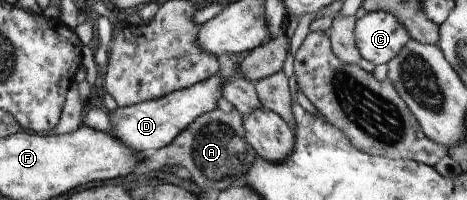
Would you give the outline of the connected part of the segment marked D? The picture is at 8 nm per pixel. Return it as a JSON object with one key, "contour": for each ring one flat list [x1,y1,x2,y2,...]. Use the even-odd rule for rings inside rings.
{"contour":[[215,74,203,82,197,82,189,88,169,93,161,98,135,104,135,106,118,107,115,112,108,113,109,122,111,122,109,132,117,140,133,148,137,154,149,155,171,144,199,116,215,110,218,100,223,97,221,88,223,88,221,78,219,74]]}

